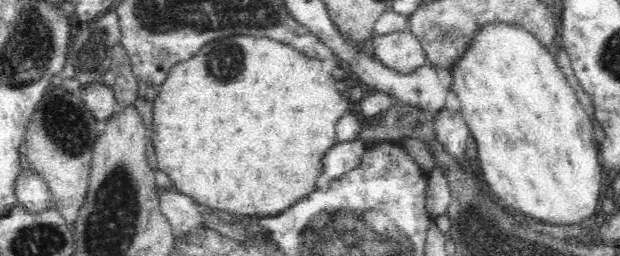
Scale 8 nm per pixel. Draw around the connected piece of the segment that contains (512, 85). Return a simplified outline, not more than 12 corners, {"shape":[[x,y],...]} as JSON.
{"shape":[[488,24],[449,89],[488,191],[596,213],[594,121],[552,53]]}

